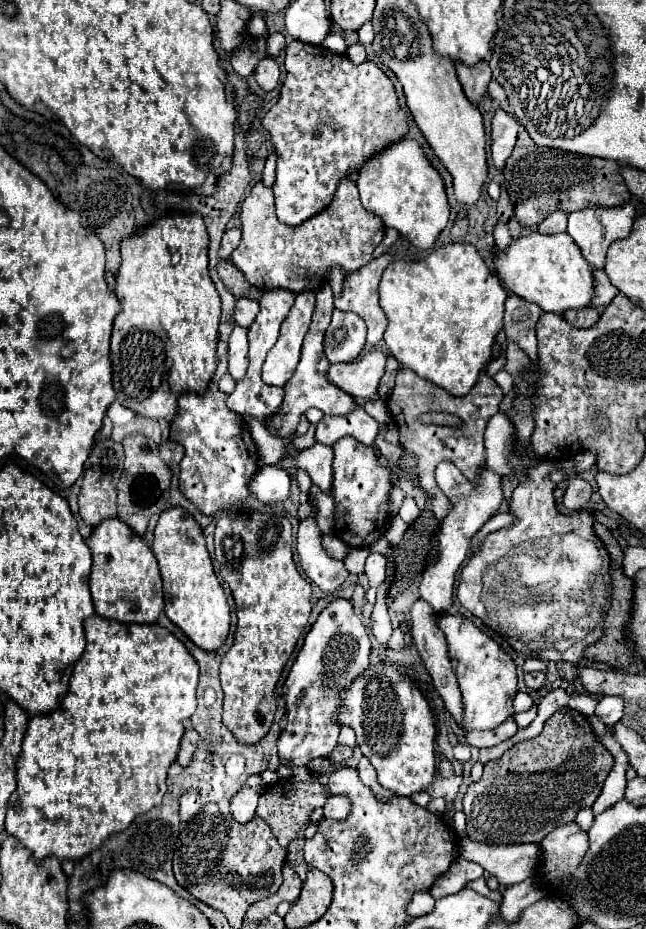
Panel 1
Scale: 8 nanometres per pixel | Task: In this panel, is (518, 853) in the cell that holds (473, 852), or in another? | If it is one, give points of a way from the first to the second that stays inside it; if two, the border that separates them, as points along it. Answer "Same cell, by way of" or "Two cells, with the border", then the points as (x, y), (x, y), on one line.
Same cell, by way of (486, 858)

